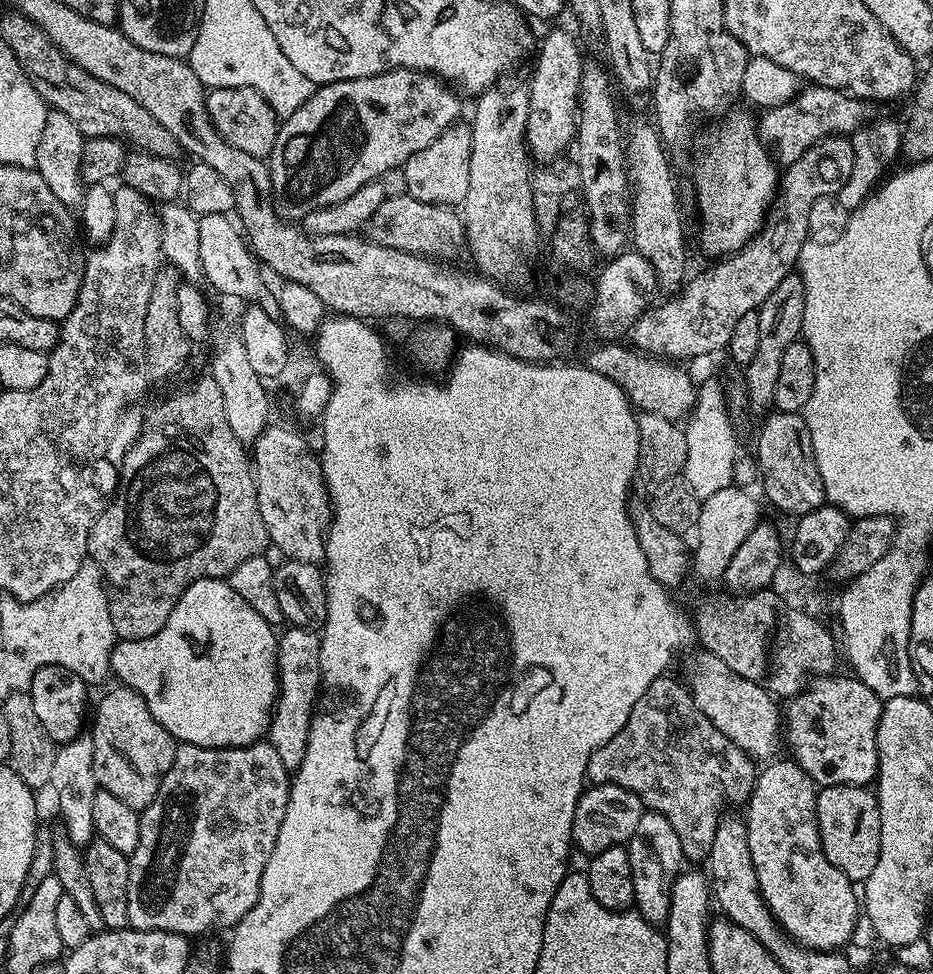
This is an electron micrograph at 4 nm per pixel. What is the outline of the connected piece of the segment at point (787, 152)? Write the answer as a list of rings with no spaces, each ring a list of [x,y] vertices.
[[[808,86],[808,89],[805,87],[800,90],[782,105],[767,109],[763,113],[764,117],[759,117],[758,131],[765,145],[774,149],[779,163],[787,166],[802,158],[802,154],[806,154],[810,146],[814,146],[819,140],[825,140],[827,136],[842,136],[863,129],[868,108],[865,101],[841,92],[839,88]]]

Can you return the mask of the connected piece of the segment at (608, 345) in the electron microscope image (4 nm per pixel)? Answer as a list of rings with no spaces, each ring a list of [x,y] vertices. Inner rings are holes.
[[[600,342],[600,345],[589,354],[587,367],[598,374],[610,378],[628,396],[633,409],[640,412],[658,414],[667,420],[683,421],[696,404],[697,381],[688,377],[688,372],[679,363],[671,359],[660,359],[645,354],[631,347],[623,348],[616,342]]]

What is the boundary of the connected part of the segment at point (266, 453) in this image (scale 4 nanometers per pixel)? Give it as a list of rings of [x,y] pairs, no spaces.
[[[268,426],[255,443],[250,448],[250,463],[254,469],[254,479],[256,481],[256,497],[258,498],[258,510],[262,514],[262,522],[266,522],[266,530],[268,531],[268,539],[270,544],[278,547],[284,552],[285,557],[289,560],[301,560],[302,562],[310,562],[311,564],[323,561],[324,559],[324,538],[328,530],[328,525],[332,519],[333,507],[328,498],[328,487],[324,485],[324,471],[320,468],[320,462],[317,453],[308,449],[308,444],[295,432],[292,428],[273,428]]]

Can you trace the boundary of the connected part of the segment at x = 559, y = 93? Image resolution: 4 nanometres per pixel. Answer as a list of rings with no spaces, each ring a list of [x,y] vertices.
[[[556,28],[544,36],[544,41],[539,41],[536,56],[536,69],[532,72],[532,80],[528,84],[528,134],[526,148],[533,157],[541,156],[544,162],[552,162],[555,156],[560,156],[564,151],[571,149],[576,134],[578,119],[578,97],[580,94],[580,79],[584,69],[585,57],[580,57],[580,48],[576,40],[564,28]]]

